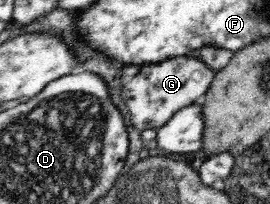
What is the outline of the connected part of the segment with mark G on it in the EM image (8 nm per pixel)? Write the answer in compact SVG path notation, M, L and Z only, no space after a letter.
M175 56L173 59L156 64L142 64L142 68L127 85L121 88L122 100L127 104L131 123L139 131L143 129L158 130L180 109L205 95L217 71L193 56Z

